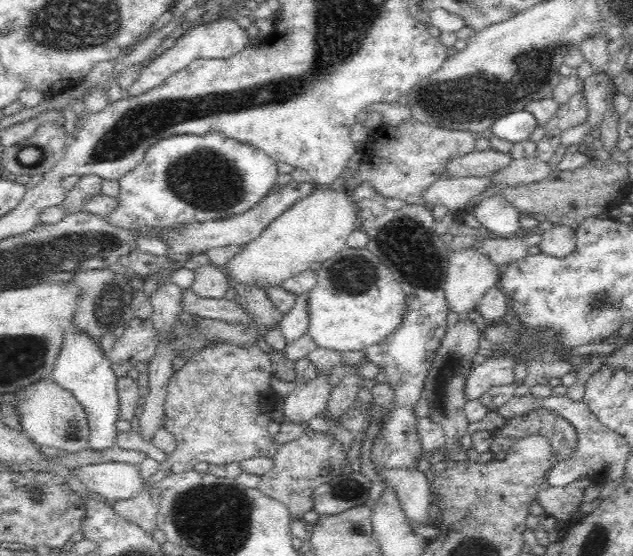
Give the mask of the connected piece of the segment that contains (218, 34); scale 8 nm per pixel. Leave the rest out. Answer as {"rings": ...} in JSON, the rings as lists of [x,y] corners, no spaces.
{"rings":[[[210,18],[209,20],[196,22],[196,25],[183,37],[176,40],[171,48],[165,50],[159,57],[144,63],[140,76],[132,82],[132,86],[128,90],[123,92],[122,99],[146,95],[147,92],[164,84],[169,76],[183,71],[193,60],[232,56],[238,49],[247,47],[248,39],[245,29],[239,27],[230,18]]]}

